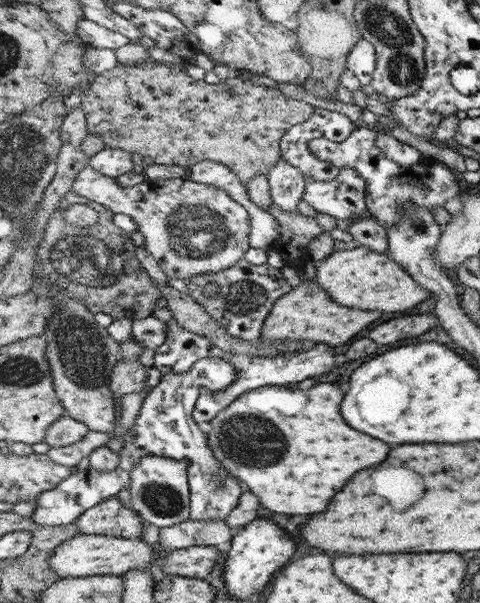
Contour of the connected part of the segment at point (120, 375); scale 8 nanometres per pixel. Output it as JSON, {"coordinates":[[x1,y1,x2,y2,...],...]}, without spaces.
{"coordinates":[[122,359,115,367,110,387,116,395,122,397,128,393,140,392,145,387,147,377,148,367,141,364,138,359]]}

